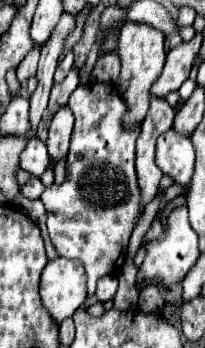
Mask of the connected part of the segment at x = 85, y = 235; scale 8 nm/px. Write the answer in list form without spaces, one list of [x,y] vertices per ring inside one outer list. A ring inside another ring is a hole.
[[[91,82],[89,86],[79,86],[69,98],[69,108],[75,114],[75,128],[71,136],[71,148],[67,154],[67,176],[63,184],[47,186],[41,194],[41,200],[47,210],[49,238],[57,254],[77,258],[83,262],[87,270],[87,293],[95,295],[99,278],[119,274],[125,260],[125,246],[131,238],[133,228],[143,216],[143,204],[135,172],[135,140],[139,138],[141,128],[139,124],[127,128],[123,120],[127,114],[127,104],[117,94],[117,88],[113,84]]]

